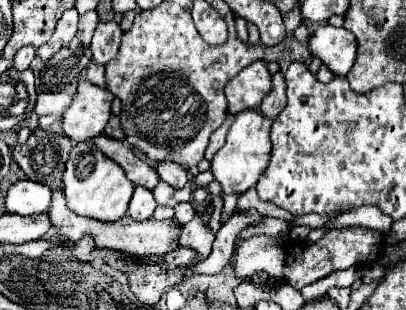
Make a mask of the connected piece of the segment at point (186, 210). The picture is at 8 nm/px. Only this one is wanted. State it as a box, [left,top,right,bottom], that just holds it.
[175,203,195,225]

